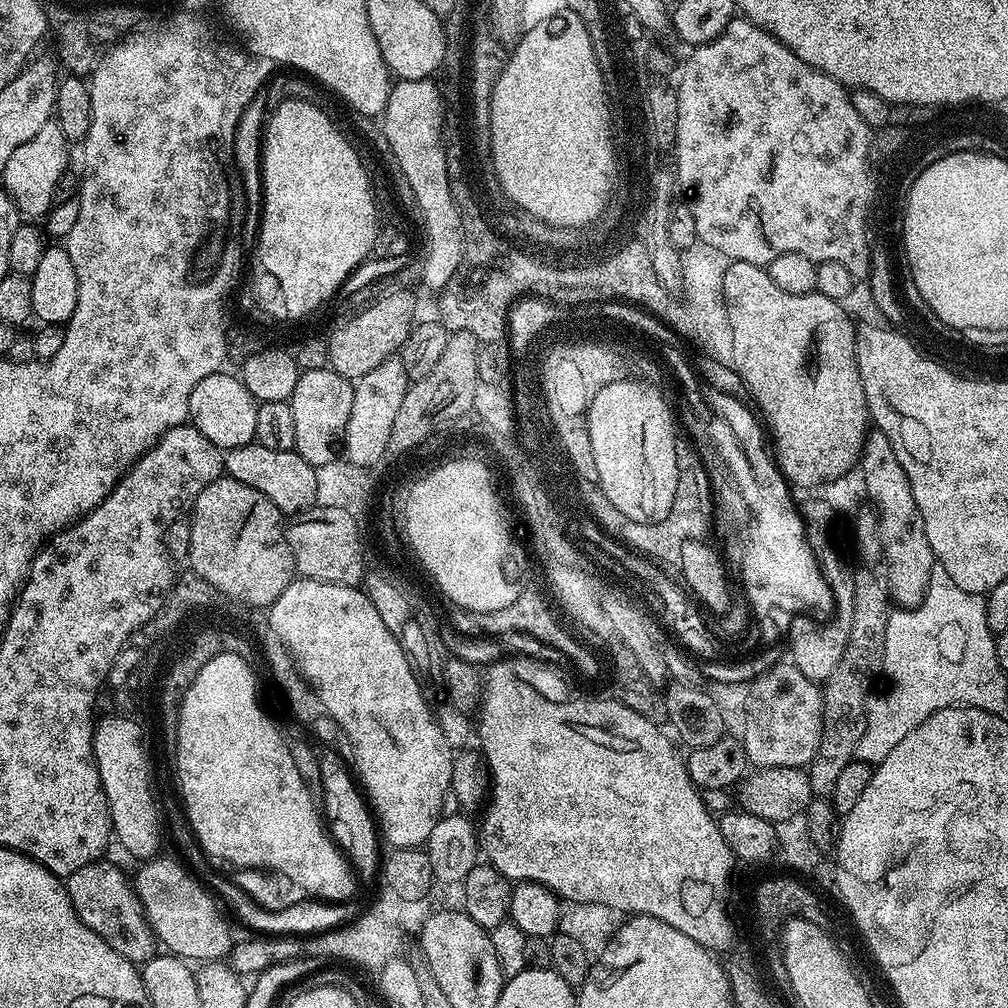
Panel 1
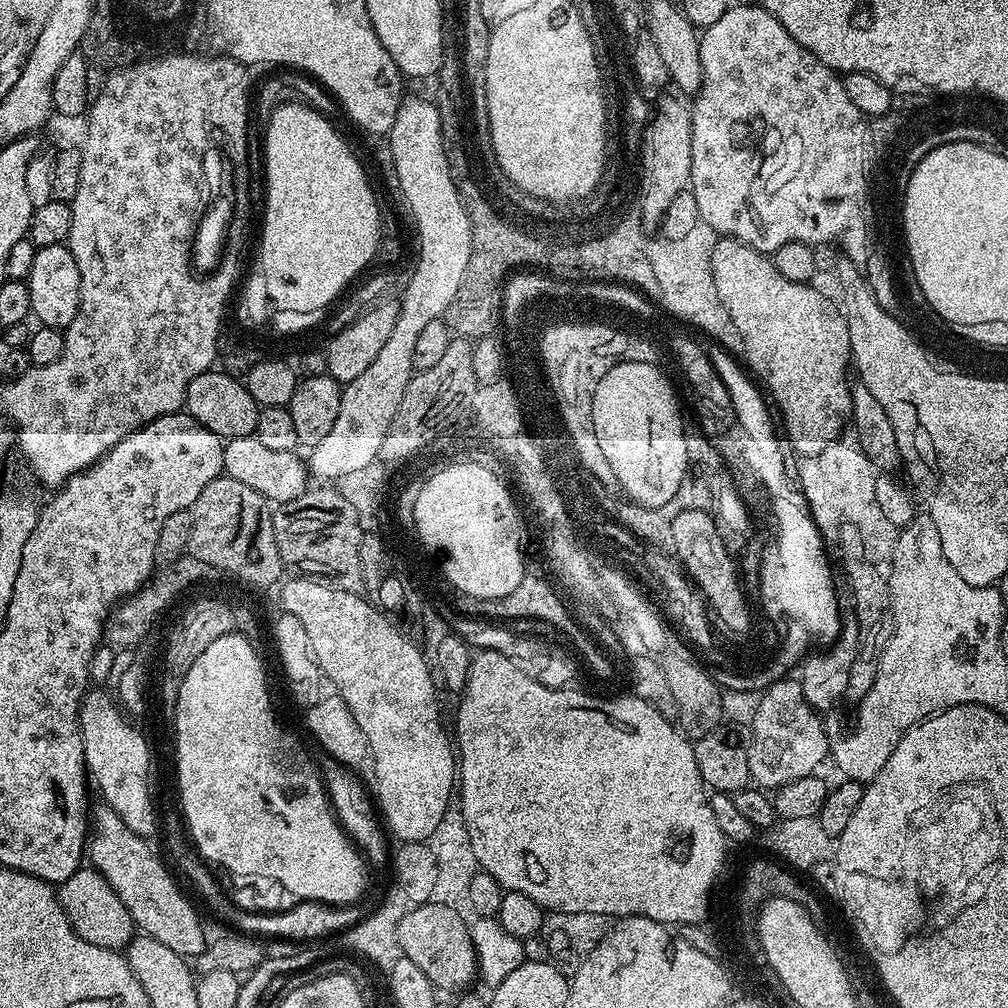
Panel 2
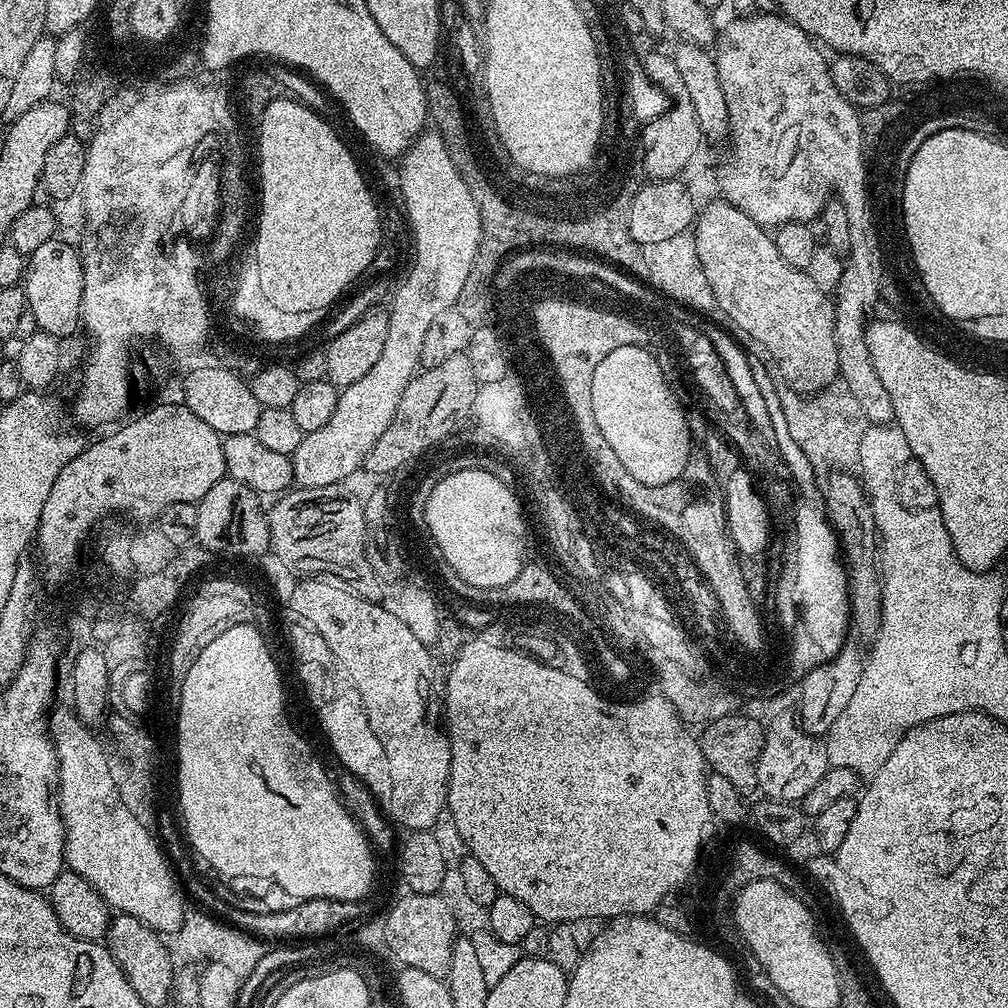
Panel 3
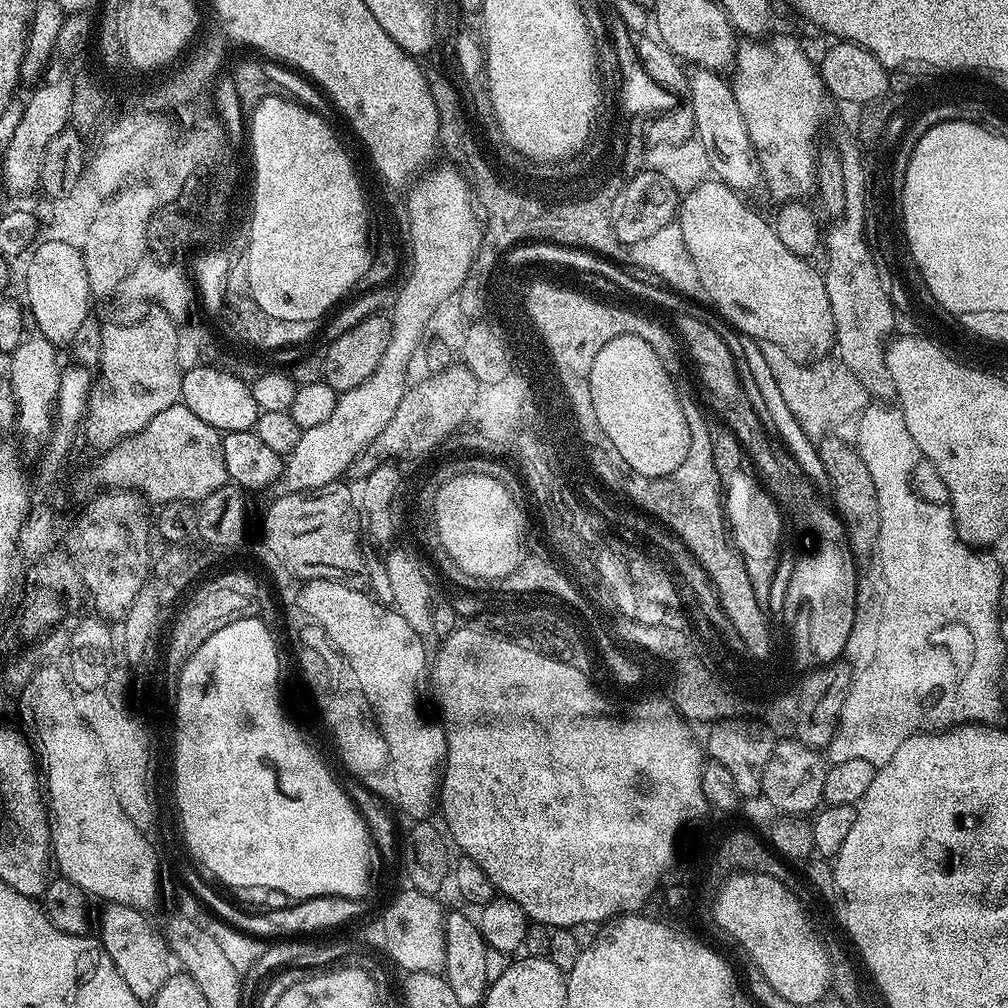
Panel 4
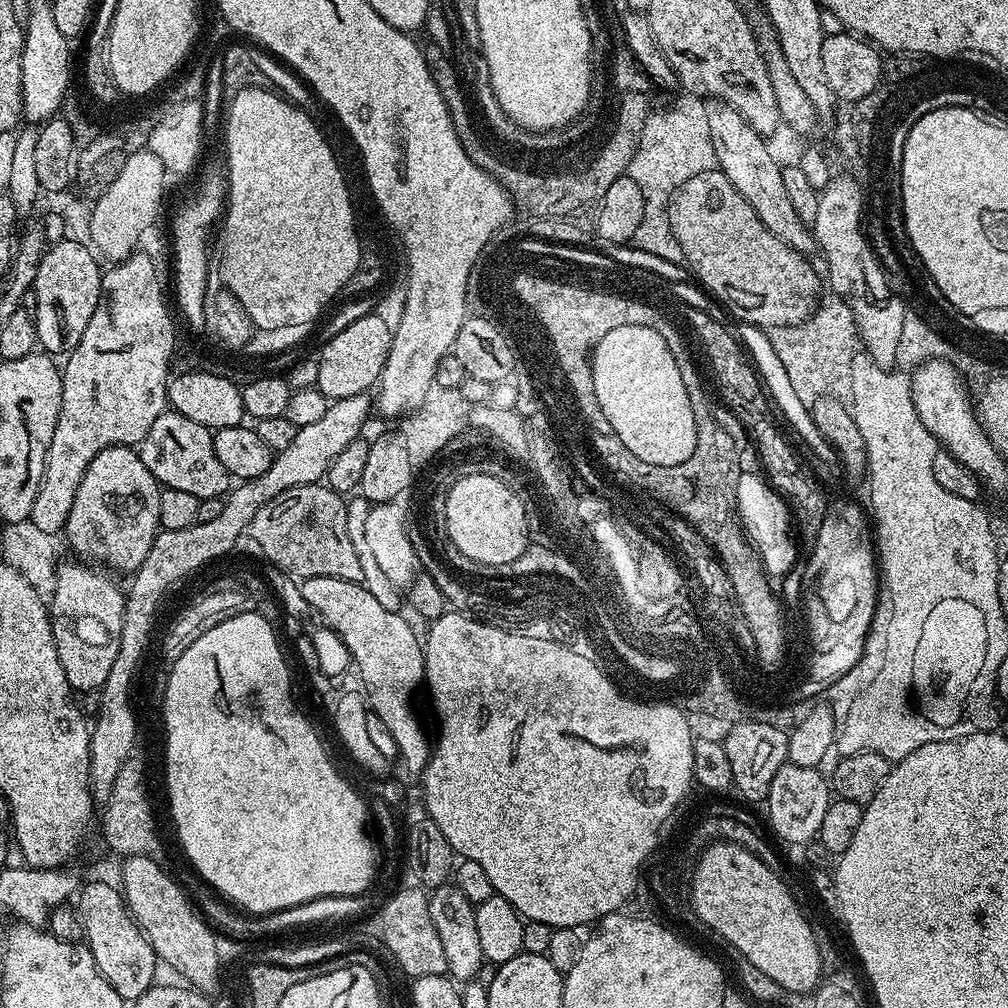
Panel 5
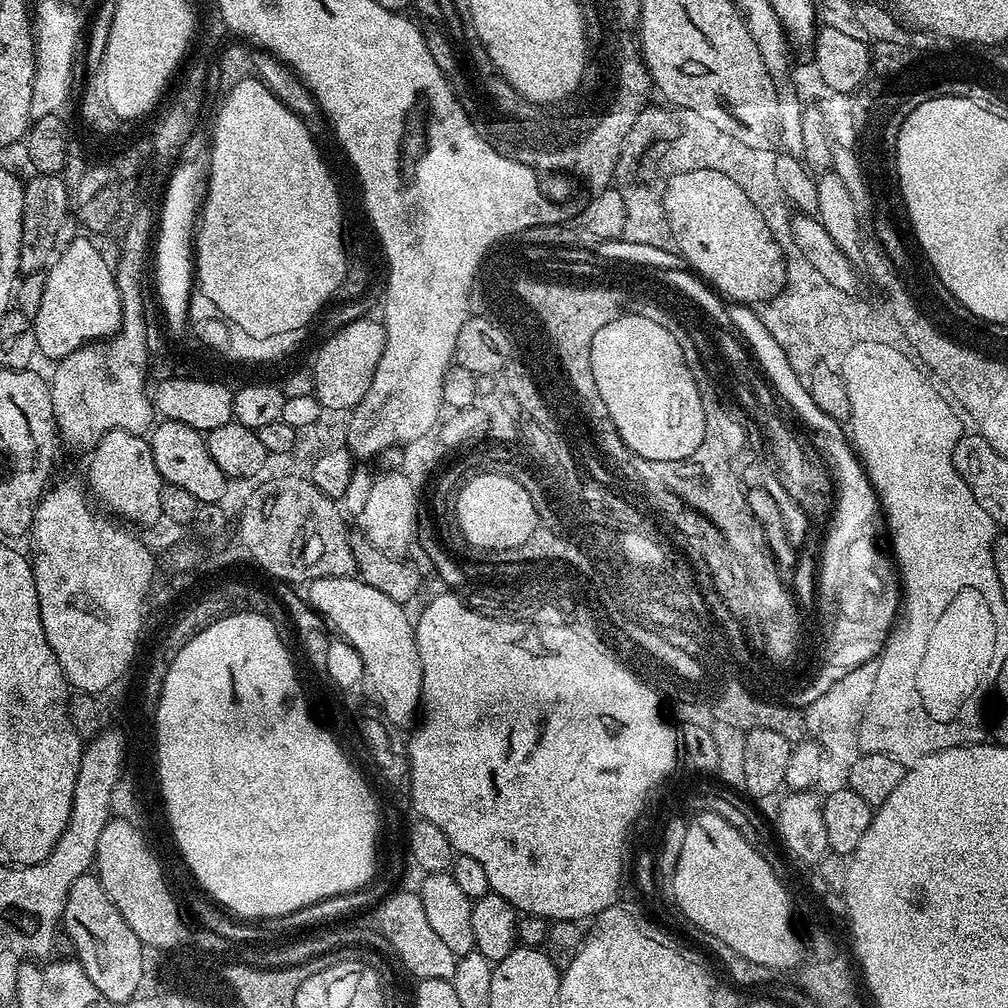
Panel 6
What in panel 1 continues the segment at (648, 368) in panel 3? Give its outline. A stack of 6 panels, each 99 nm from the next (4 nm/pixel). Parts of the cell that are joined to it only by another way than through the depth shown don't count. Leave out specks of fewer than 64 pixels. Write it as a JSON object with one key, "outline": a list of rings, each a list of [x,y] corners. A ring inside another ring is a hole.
{"outline":[[[638,378],[622,379],[602,386],[588,407],[588,433],[594,450],[600,487],[612,503],[613,509],[626,516],[633,524],[656,526],[665,520],[674,504],[678,485],[678,457],[675,453],[676,420],[668,400],[652,384],[643,384]]]}

